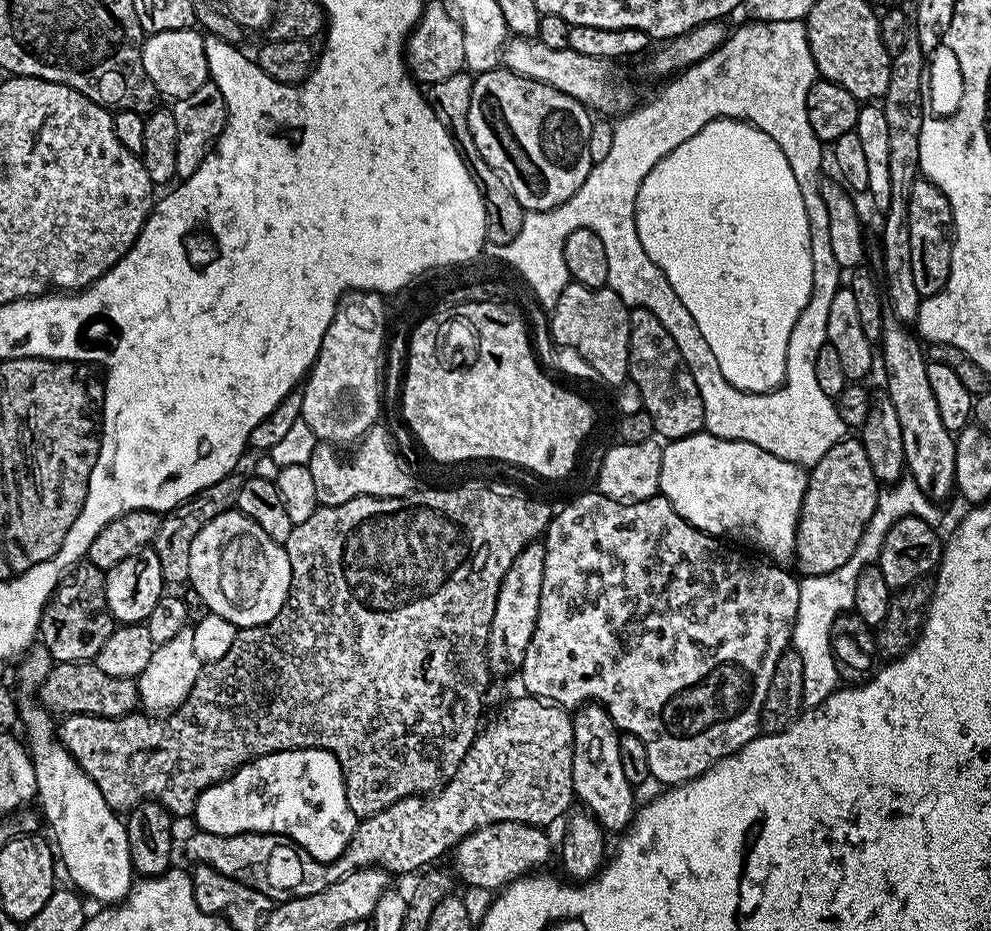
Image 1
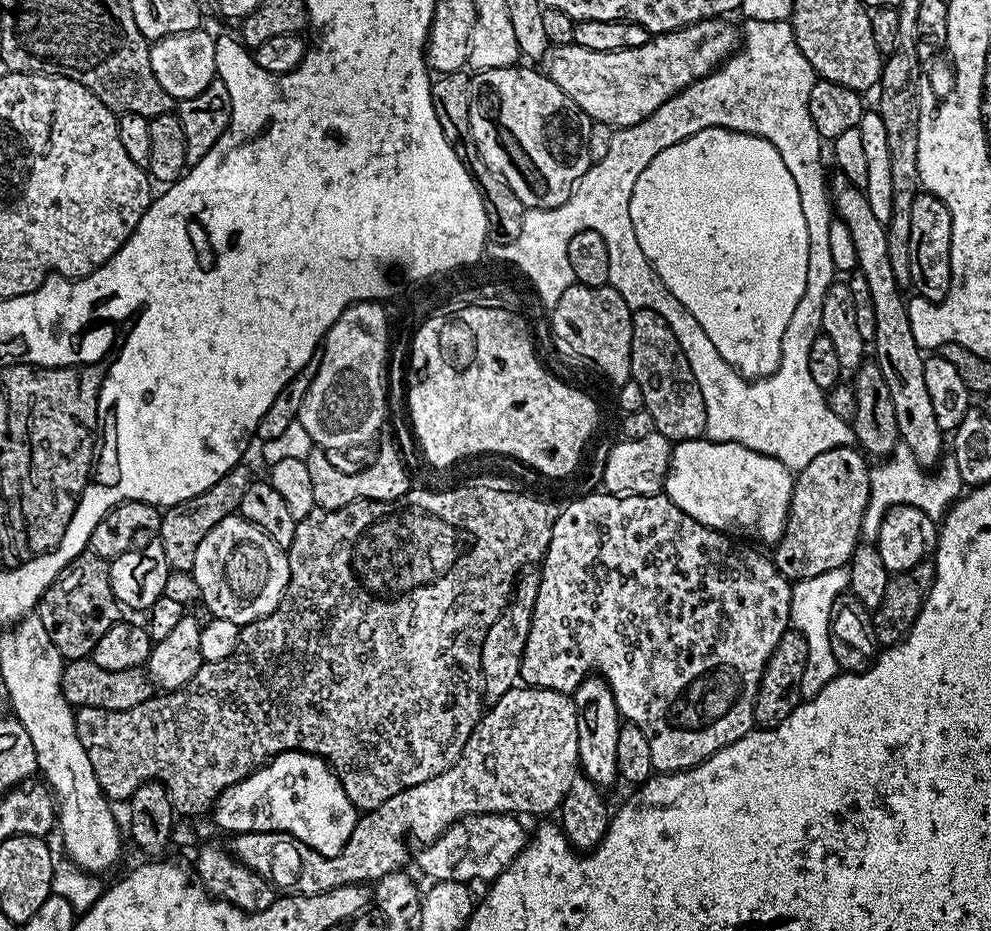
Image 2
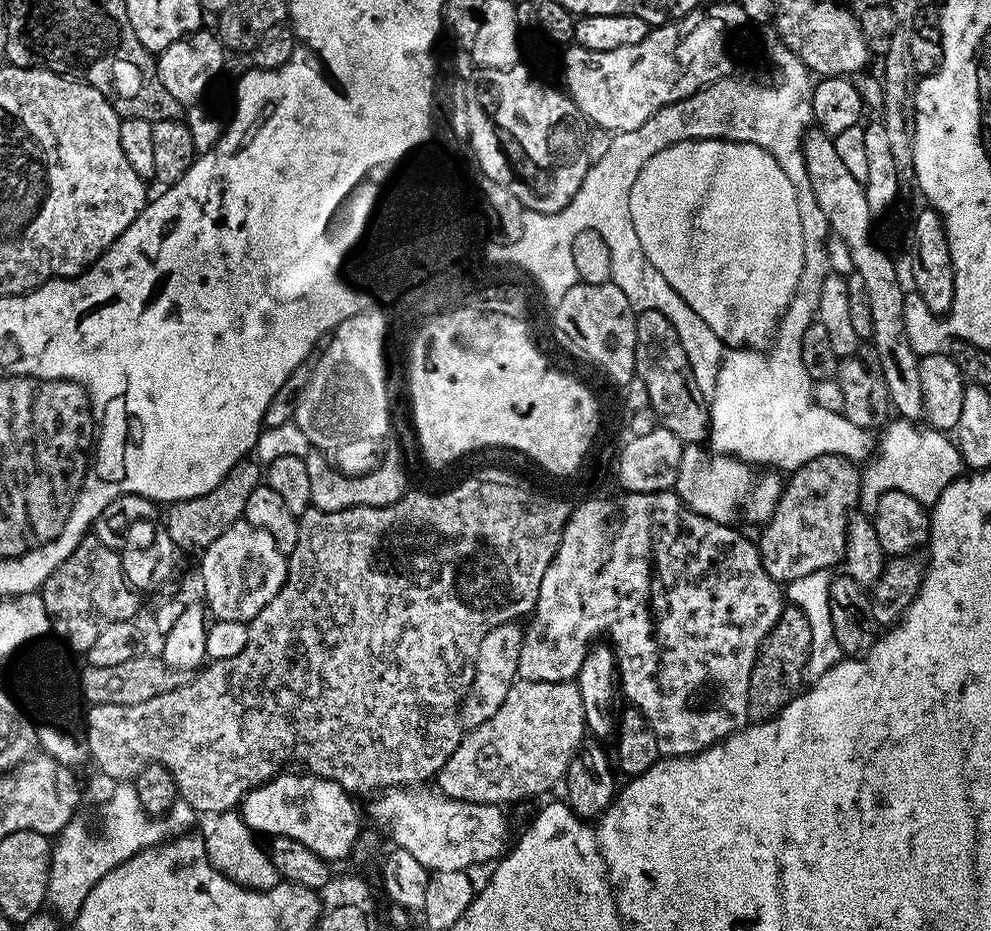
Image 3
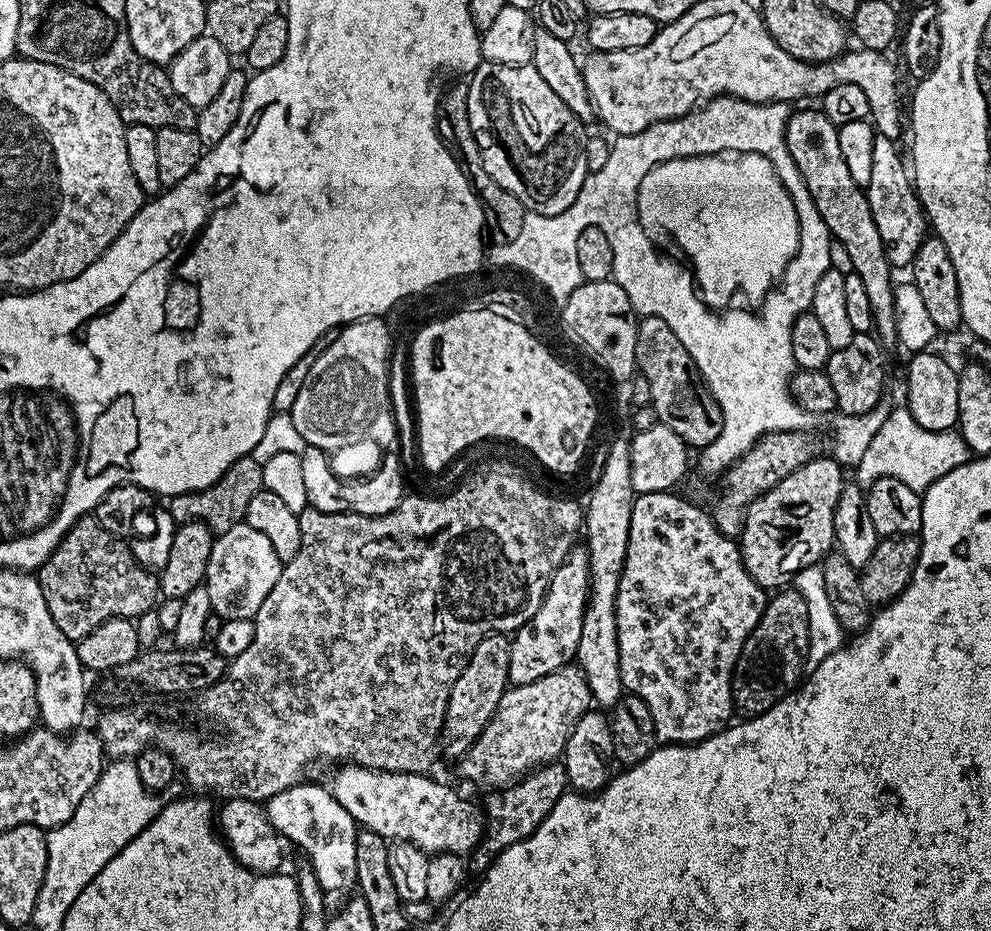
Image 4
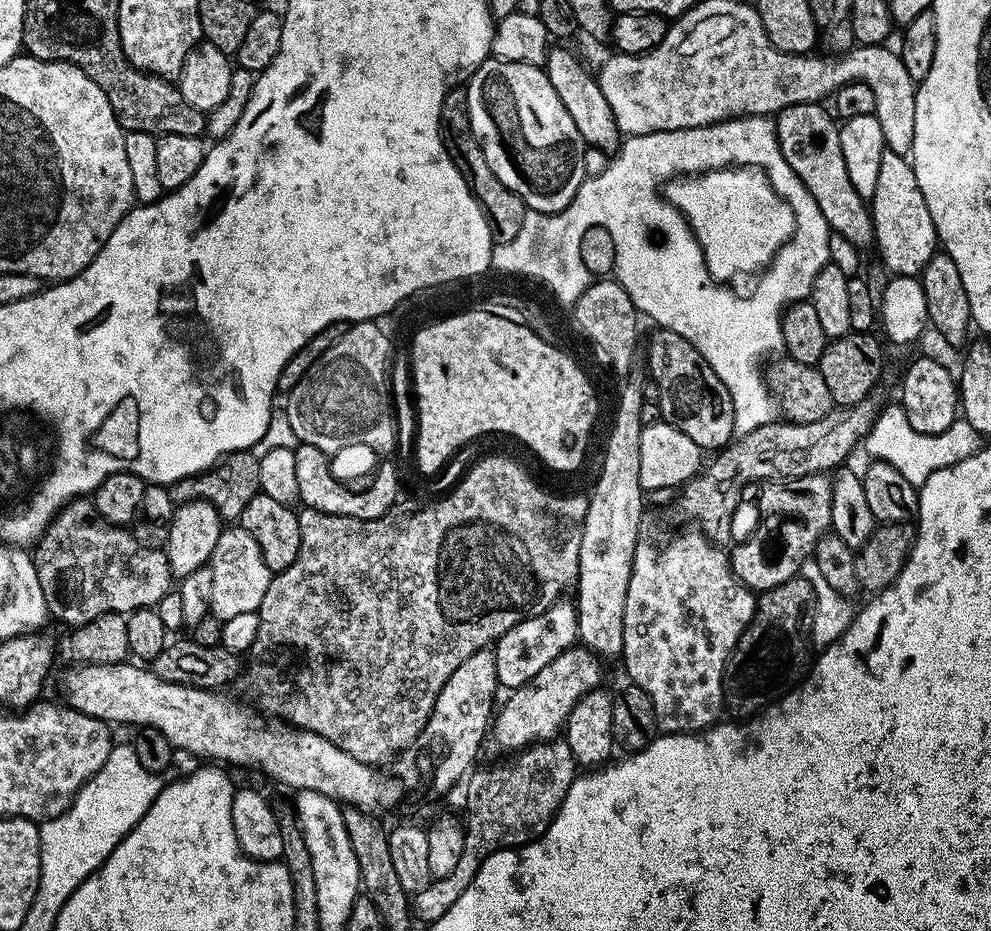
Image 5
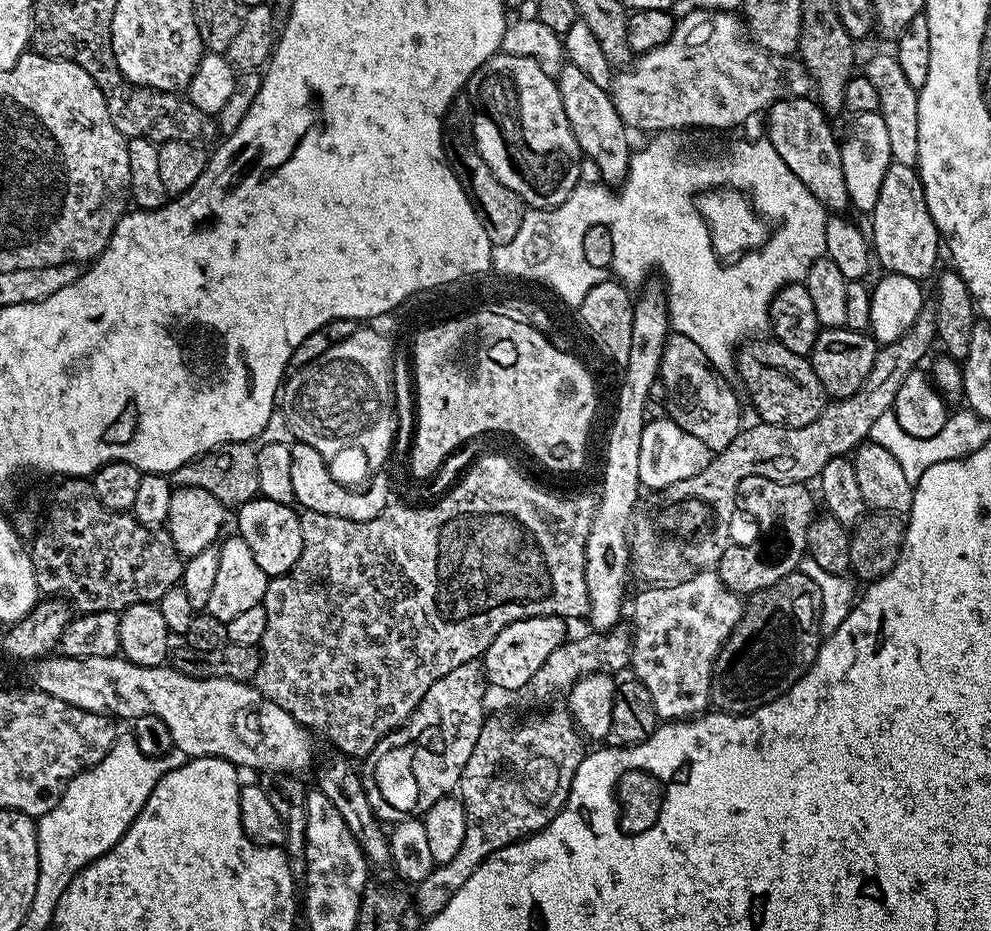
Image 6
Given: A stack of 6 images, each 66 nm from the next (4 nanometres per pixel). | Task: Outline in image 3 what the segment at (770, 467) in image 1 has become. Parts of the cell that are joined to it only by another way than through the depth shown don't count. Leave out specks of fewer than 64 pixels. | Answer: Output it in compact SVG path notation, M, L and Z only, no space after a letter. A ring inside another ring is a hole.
M688 446L682 454L675 493L690 510L711 520L735 521L736 508L744 507L744 516L755 526L767 525L780 500L782 480L775 471L755 476L753 465L745 464L734 456L713 455L707 447Z

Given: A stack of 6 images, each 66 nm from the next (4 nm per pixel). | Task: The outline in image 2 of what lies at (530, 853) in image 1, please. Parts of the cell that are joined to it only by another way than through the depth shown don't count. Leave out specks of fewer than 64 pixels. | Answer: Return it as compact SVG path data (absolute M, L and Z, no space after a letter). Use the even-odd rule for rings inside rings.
M484 813L482 815L465 816L464 819L455 822L444 831L432 844L419 849L419 854L414 858L419 868L430 880L458 881L460 883L473 883L472 880L484 880L491 882L501 875L512 864L514 858L521 853L528 841L528 833L521 822L511 813Z

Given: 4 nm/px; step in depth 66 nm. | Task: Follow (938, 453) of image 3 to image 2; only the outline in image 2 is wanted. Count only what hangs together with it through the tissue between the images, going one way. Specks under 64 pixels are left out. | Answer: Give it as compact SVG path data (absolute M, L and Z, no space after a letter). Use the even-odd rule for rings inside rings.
M903 442L897 444L885 460L879 461L878 466L873 465L869 472L870 498L867 510L863 514L861 539L865 543L875 543L878 530L881 529L882 518L894 505L917 506L929 518L937 522L943 521L945 513L951 508L963 493L964 485L961 482L961 471L958 470L957 462L951 456L945 457L931 477L925 472L914 458L913 452Z

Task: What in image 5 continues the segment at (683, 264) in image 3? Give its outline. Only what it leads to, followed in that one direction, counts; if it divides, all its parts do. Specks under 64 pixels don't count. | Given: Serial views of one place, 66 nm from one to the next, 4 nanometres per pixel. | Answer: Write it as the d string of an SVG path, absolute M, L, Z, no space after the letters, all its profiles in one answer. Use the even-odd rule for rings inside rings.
M733 166L710 172L701 172L691 176L673 178L663 185L662 195L669 204L673 204L682 213L700 243L708 273L717 282L732 282L735 276L743 272L759 273L771 264L776 251L792 237L794 210L770 186L768 176L759 168Z

